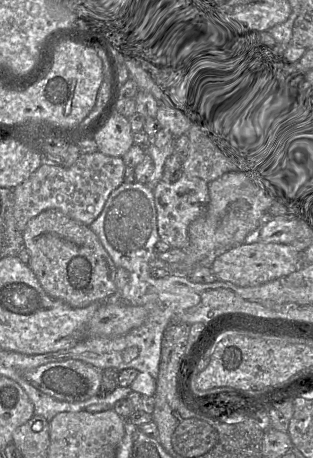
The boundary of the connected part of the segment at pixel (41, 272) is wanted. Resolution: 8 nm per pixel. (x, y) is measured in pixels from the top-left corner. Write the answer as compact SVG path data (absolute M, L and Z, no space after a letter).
M49 209L30 219L23 231L23 246L29 251L28 266L44 292L70 307L83 308L94 302L103 302L117 293L117 267L89 226L78 222L57 209Z

